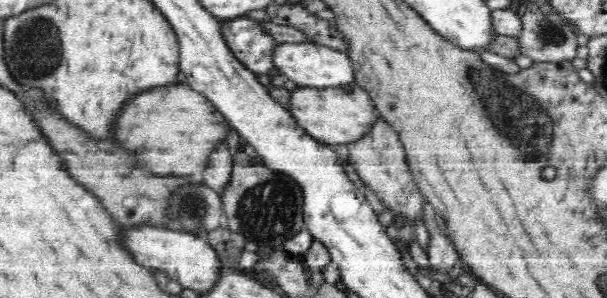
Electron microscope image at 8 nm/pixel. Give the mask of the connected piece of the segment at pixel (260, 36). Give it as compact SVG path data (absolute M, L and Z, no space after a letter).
M248 16L223 21L225 43L236 59L257 75L281 76L275 69L272 54L279 43L263 31L263 24Z

